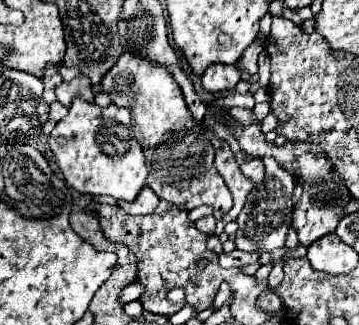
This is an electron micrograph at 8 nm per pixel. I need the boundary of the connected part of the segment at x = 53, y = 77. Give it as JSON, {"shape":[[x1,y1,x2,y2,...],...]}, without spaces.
{"shape":[[48,65,46,71,44,71,42,81,44,81,44,99,46,99,48,103,54,103,54,101,56,101,54,89,56,89,56,85,62,83,62,77,58,75,58,65]]}

